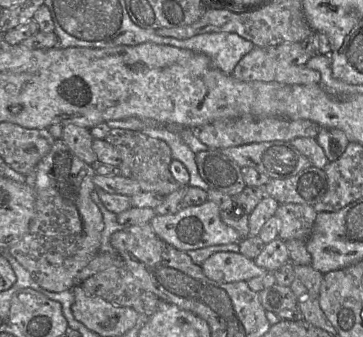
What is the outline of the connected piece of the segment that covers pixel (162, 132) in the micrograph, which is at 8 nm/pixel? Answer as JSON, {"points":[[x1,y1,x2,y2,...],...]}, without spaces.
{"points":[[148,126,141,132,149,137,163,140,170,147,172,158,180,161,188,170,190,176,189,186,199,187,207,192,209,187,199,174,195,153,177,132,170,131,164,126]]}

